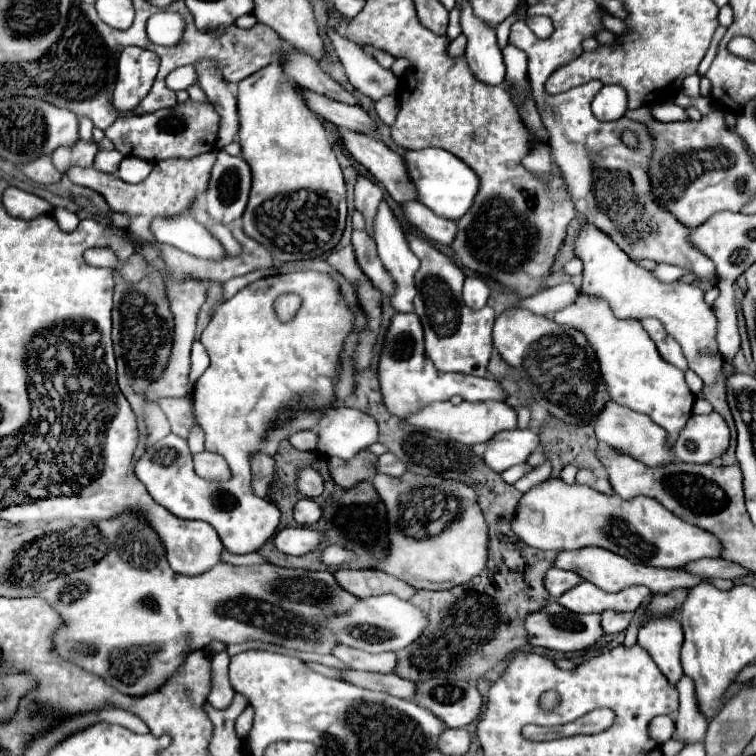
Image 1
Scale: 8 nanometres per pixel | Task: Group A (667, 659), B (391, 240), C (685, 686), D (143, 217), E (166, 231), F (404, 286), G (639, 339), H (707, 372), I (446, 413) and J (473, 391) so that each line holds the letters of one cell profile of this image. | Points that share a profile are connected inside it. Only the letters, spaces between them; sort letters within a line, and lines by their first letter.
A
B F
C
D
E
G
H
I
J

